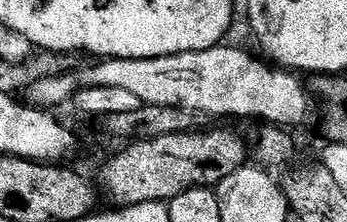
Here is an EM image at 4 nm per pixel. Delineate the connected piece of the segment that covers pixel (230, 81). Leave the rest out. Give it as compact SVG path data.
M222 44L212 46L203 52L187 52L186 54L172 54L162 58L106 58L94 61L94 66L86 70L51 76L47 80L35 80L27 91L28 105L33 108L54 108L70 101L73 95L82 88L124 88L127 92L139 96L139 100L146 106L170 106L192 110L194 114L208 116L214 114L217 118L262 118L265 124L272 124L282 128L294 128L309 122L315 114L315 98L300 82L296 73L284 68L274 68L268 61L262 60L256 53L248 54L237 46Z

